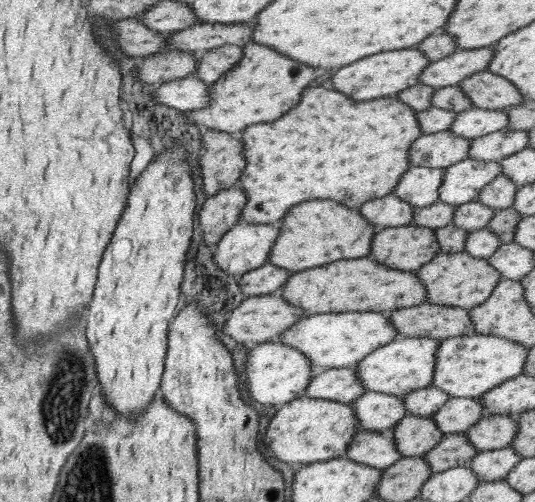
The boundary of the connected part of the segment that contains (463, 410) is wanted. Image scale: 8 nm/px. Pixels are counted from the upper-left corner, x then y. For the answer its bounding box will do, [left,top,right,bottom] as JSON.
[428,397,485,435]

